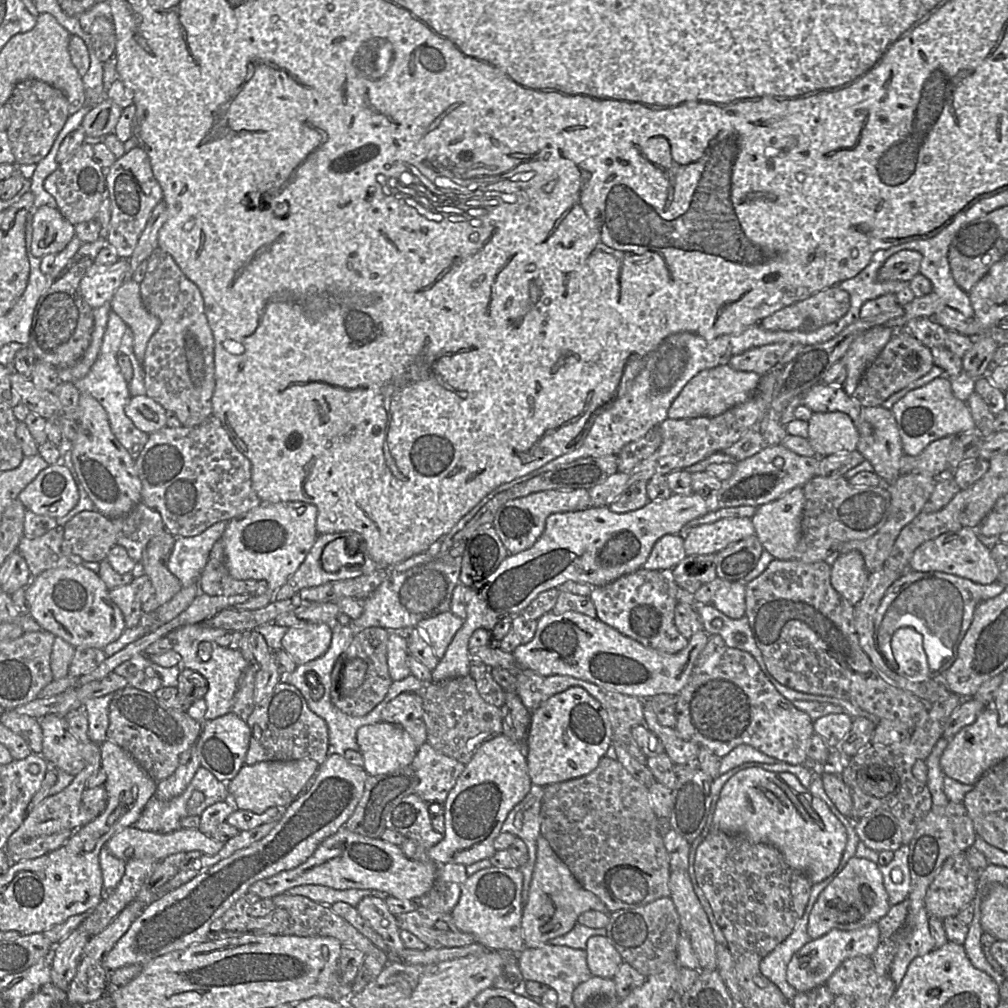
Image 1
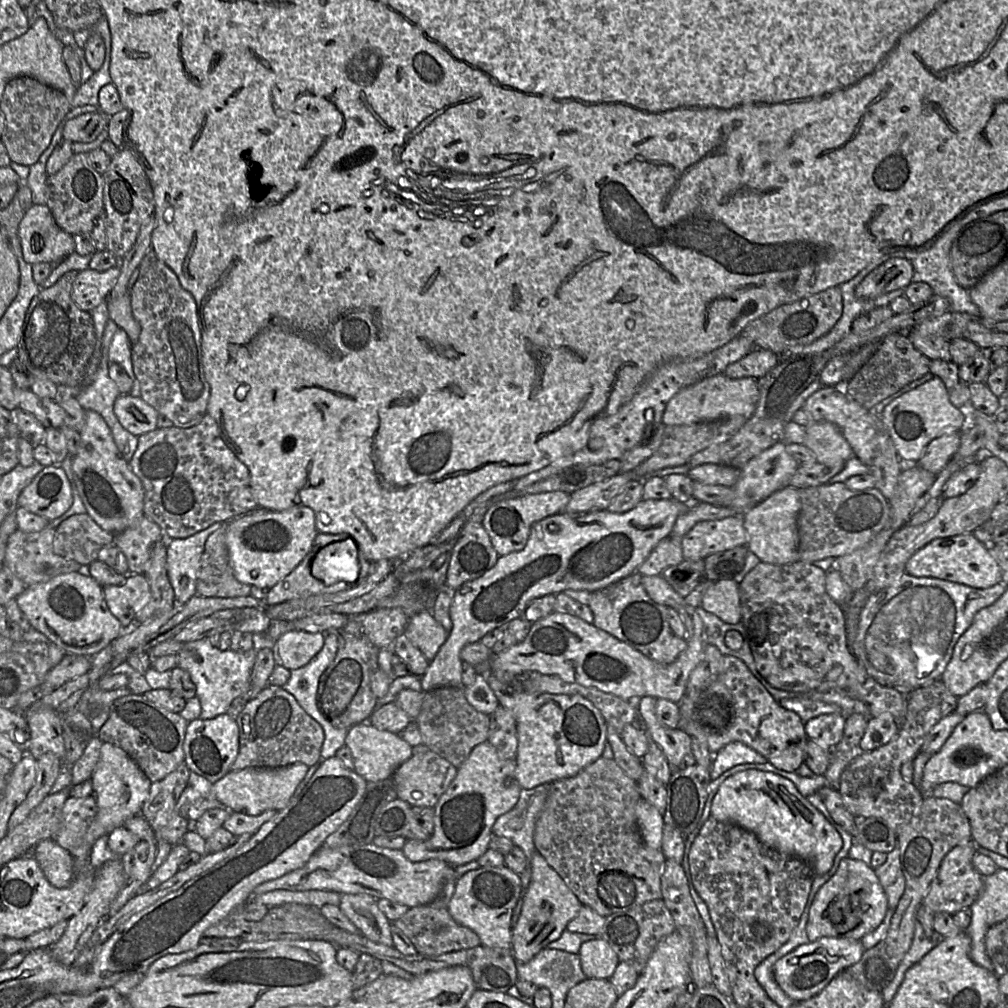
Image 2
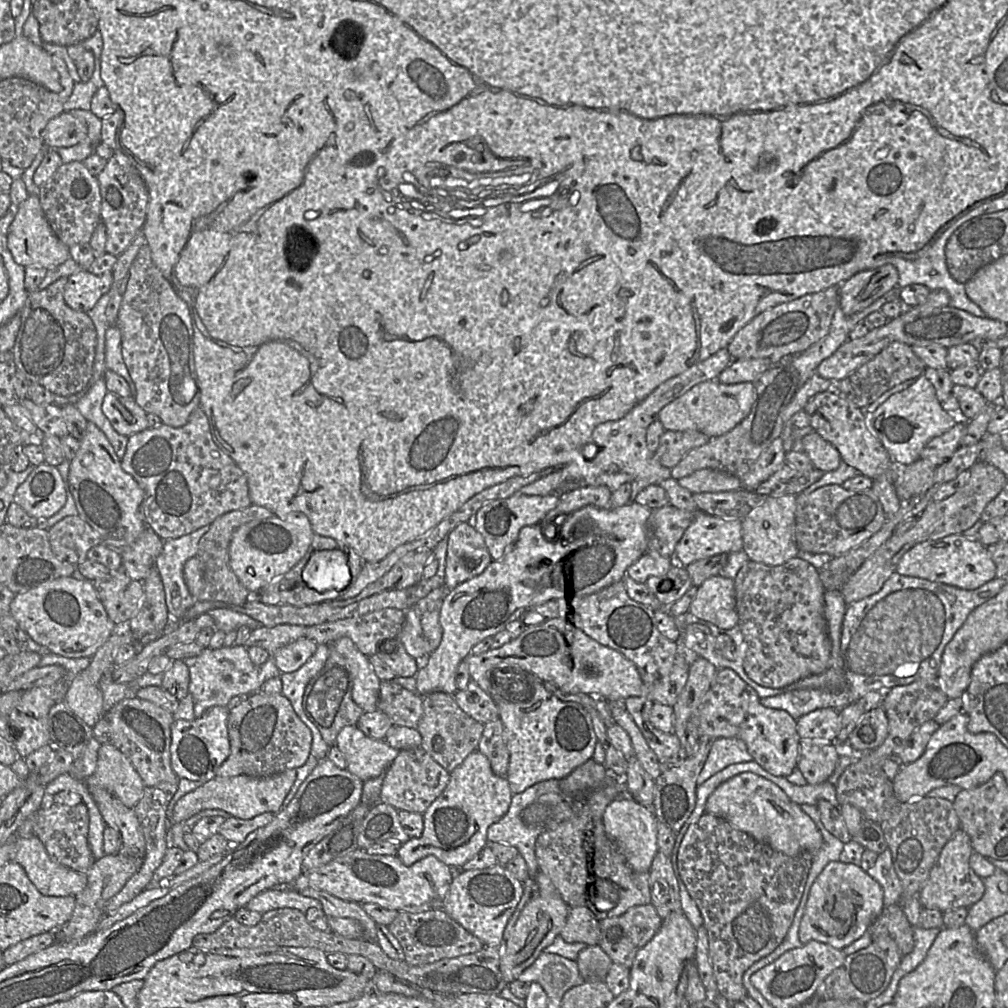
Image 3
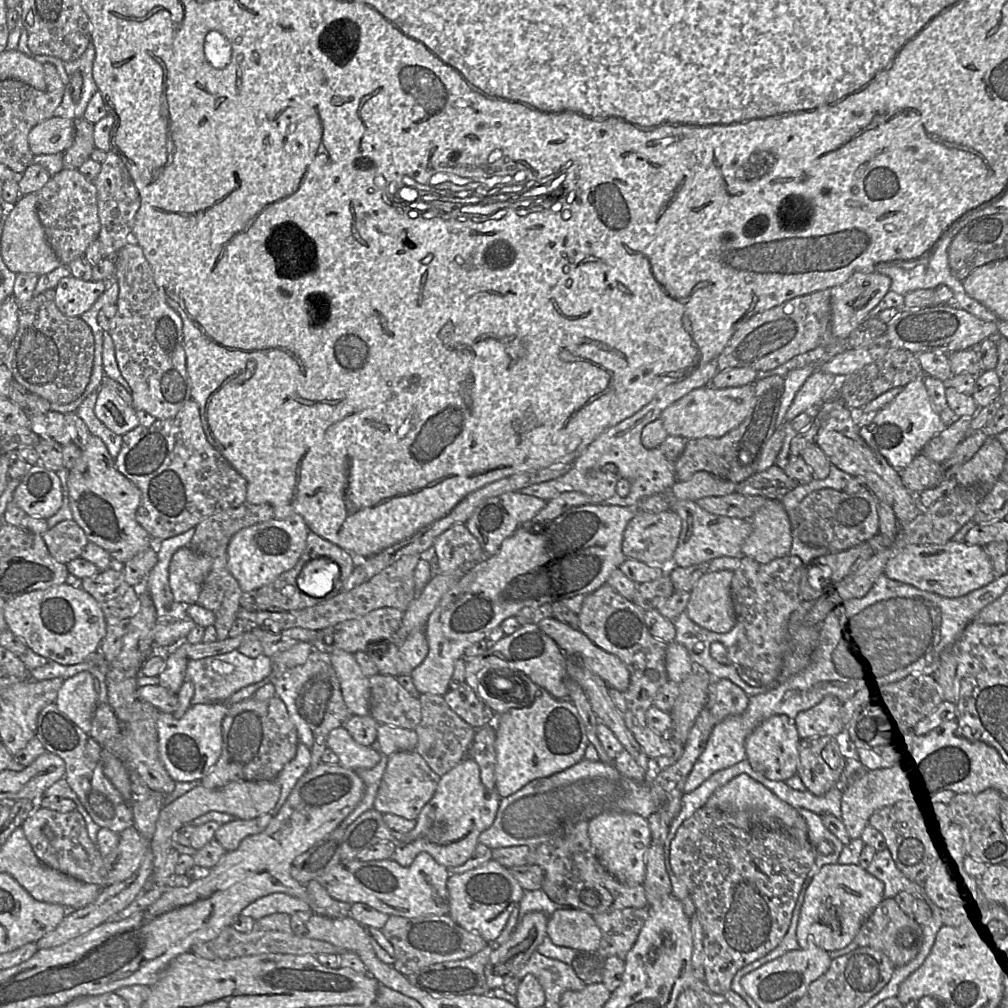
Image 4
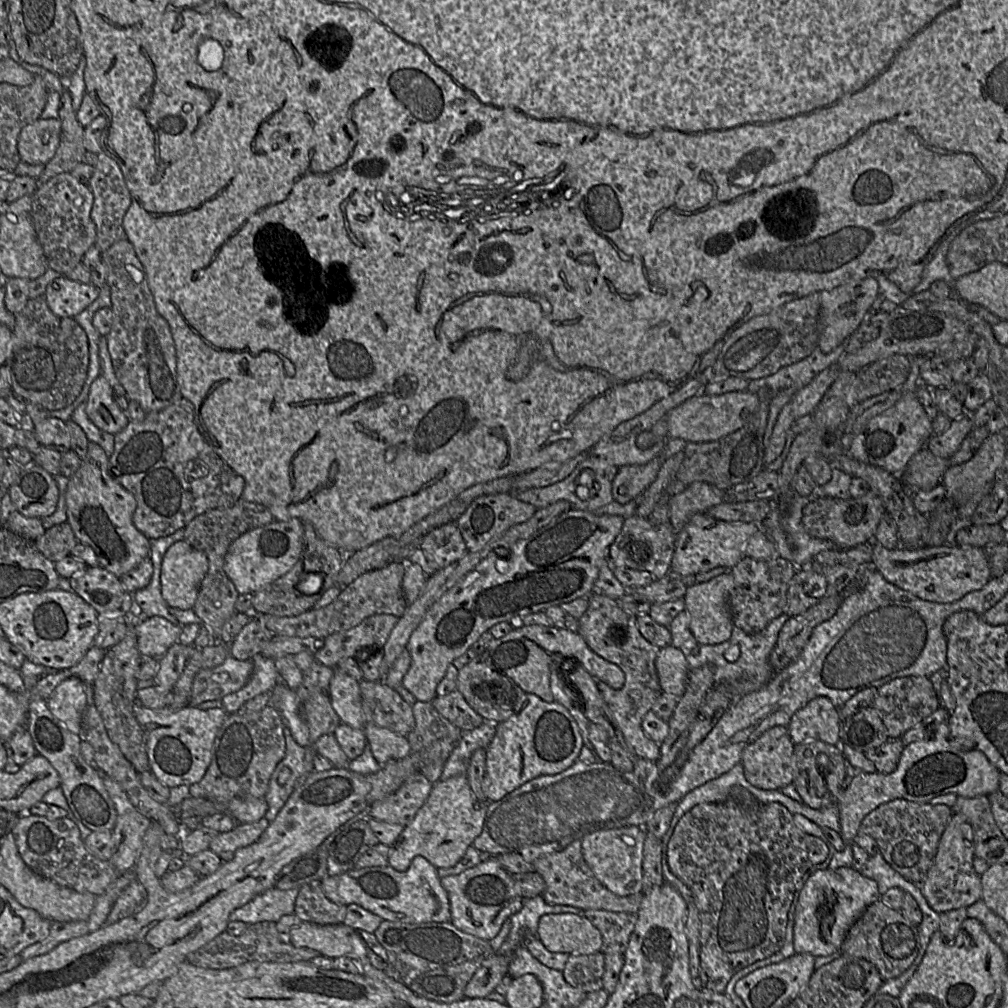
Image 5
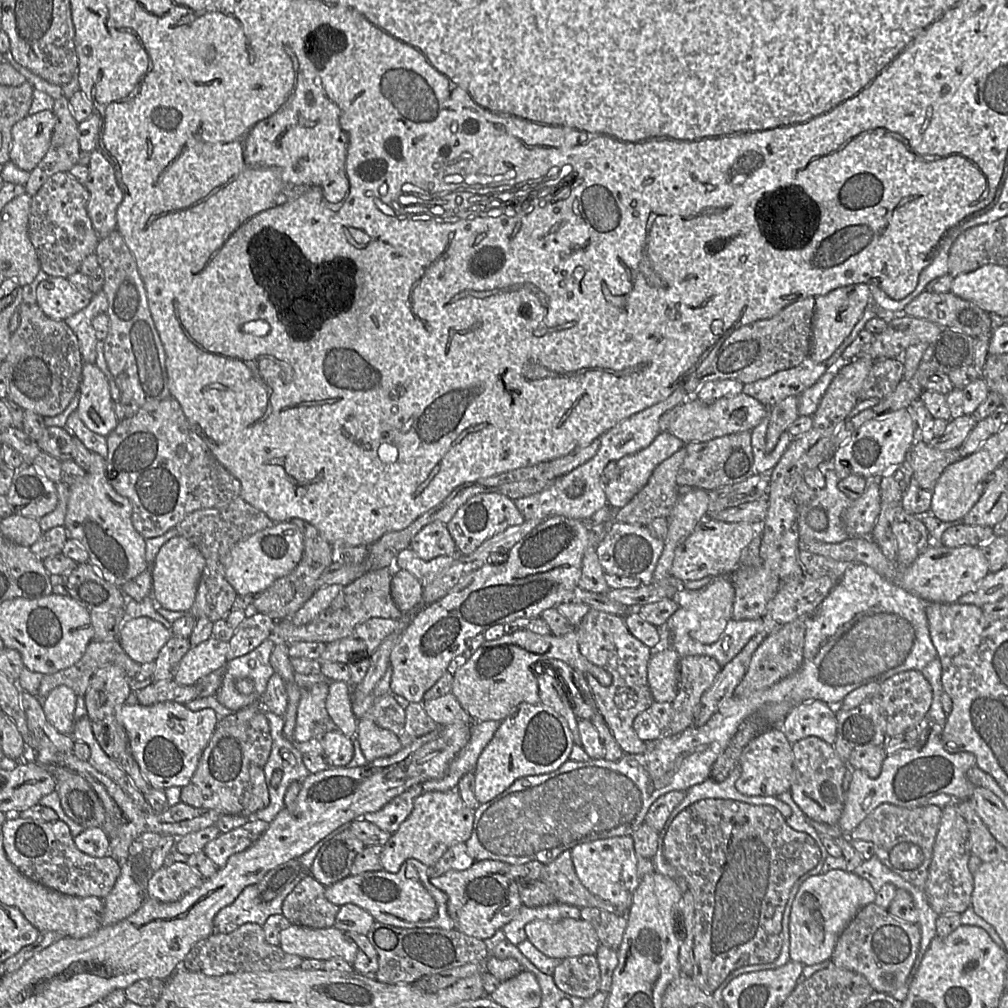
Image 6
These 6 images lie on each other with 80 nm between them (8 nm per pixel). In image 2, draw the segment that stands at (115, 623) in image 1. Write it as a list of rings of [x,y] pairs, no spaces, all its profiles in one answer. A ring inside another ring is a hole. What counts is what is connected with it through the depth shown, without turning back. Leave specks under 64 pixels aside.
[[[79,572],[60,574],[52,579],[26,587],[16,602],[31,627],[44,634],[49,642],[56,644],[66,654],[93,656],[108,646],[120,634],[122,625],[110,612],[102,586],[90,575]]]

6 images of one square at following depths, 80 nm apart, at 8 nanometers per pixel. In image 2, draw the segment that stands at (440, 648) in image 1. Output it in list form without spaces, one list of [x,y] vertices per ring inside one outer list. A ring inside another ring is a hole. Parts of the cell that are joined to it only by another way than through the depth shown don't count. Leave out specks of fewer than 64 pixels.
[[[428,611],[409,618],[404,633],[424,656],[432,661],[449,636],[445,628]]]

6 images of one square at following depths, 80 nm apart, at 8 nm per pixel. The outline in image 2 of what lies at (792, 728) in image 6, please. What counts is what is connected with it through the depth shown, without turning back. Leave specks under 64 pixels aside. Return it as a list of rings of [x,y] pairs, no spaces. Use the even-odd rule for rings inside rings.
[[[843,713],[822,714],[805,722],[805,733],[809,739],[834,748],[843,735],[845,721]]]

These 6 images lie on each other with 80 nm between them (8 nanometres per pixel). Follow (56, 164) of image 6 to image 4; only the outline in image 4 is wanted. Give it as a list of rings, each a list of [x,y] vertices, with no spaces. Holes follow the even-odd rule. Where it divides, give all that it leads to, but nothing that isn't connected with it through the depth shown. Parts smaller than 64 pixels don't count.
[[[83,117],[74,118],[75,135],[73,142],[69,148],[63,152],[63,167],[68,169],[78,169],[93,152],[94,125]]]

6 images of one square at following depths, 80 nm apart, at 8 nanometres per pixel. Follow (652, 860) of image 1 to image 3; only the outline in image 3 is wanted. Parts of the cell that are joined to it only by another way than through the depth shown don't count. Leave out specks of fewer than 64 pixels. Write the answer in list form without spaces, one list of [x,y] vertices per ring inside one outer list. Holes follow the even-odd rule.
[[[590,759],[559,780],[559,787],[570,800],[573,815],[560,822],[556,828],[542,832],[535,842],[538,869],[552,881],[562,899],[571,908],[588,908],[600,921],[607,917],[619,916],[629,908],[651,903],[649,872],[636,872],[627,863],[618,846],[607,836],[603,814],[614,800],[632,798],[626,785],[626,776],[619,776],[612,770]]]

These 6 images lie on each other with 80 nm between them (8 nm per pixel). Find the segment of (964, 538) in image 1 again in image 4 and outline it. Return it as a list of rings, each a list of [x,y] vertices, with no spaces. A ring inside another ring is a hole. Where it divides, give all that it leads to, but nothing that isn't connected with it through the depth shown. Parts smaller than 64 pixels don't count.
[[[953,539],[944,544],[907,546],[887,562],[884,573],[892,580],[946,598],[964,596],[996,578],[991,560],[983,547]]]

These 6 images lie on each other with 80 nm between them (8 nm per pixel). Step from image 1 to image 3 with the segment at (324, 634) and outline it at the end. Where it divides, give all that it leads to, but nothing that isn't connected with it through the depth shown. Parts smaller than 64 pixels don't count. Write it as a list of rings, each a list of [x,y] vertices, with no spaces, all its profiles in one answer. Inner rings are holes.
[[[301,637],[276,650],[272,658],[281,673],[294,672],[309,660],[317,646],[314,640]]]

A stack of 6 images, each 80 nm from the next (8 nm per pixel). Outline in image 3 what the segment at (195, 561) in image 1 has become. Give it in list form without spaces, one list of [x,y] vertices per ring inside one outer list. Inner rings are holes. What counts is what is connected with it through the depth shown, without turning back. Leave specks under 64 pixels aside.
[[[206,525],[179,538],[165,540],[154,564],[159,571],[168,612],[173,620],[181,620],[196,600],[185,584],[183,569],[188,559],[197,556],[199,541],[208,530]]]

